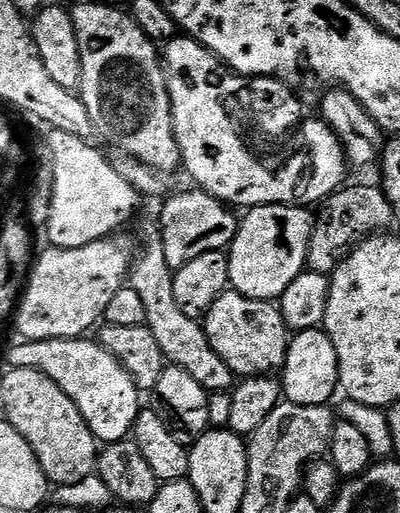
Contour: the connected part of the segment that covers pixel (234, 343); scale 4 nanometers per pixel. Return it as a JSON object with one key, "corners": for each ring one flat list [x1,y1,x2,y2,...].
{"corners":[[228,290,216,297,202,317,201,323,205,334,209,338,209,346,213,346,213,350,217,350,217,358,221,358,221,362,225,362,225,366,229,366,229,370,235,373,236,377,270,376,282,369,287,357,289,330,285,326,282,314,279,312,278,303,245,298,237,291]]}

